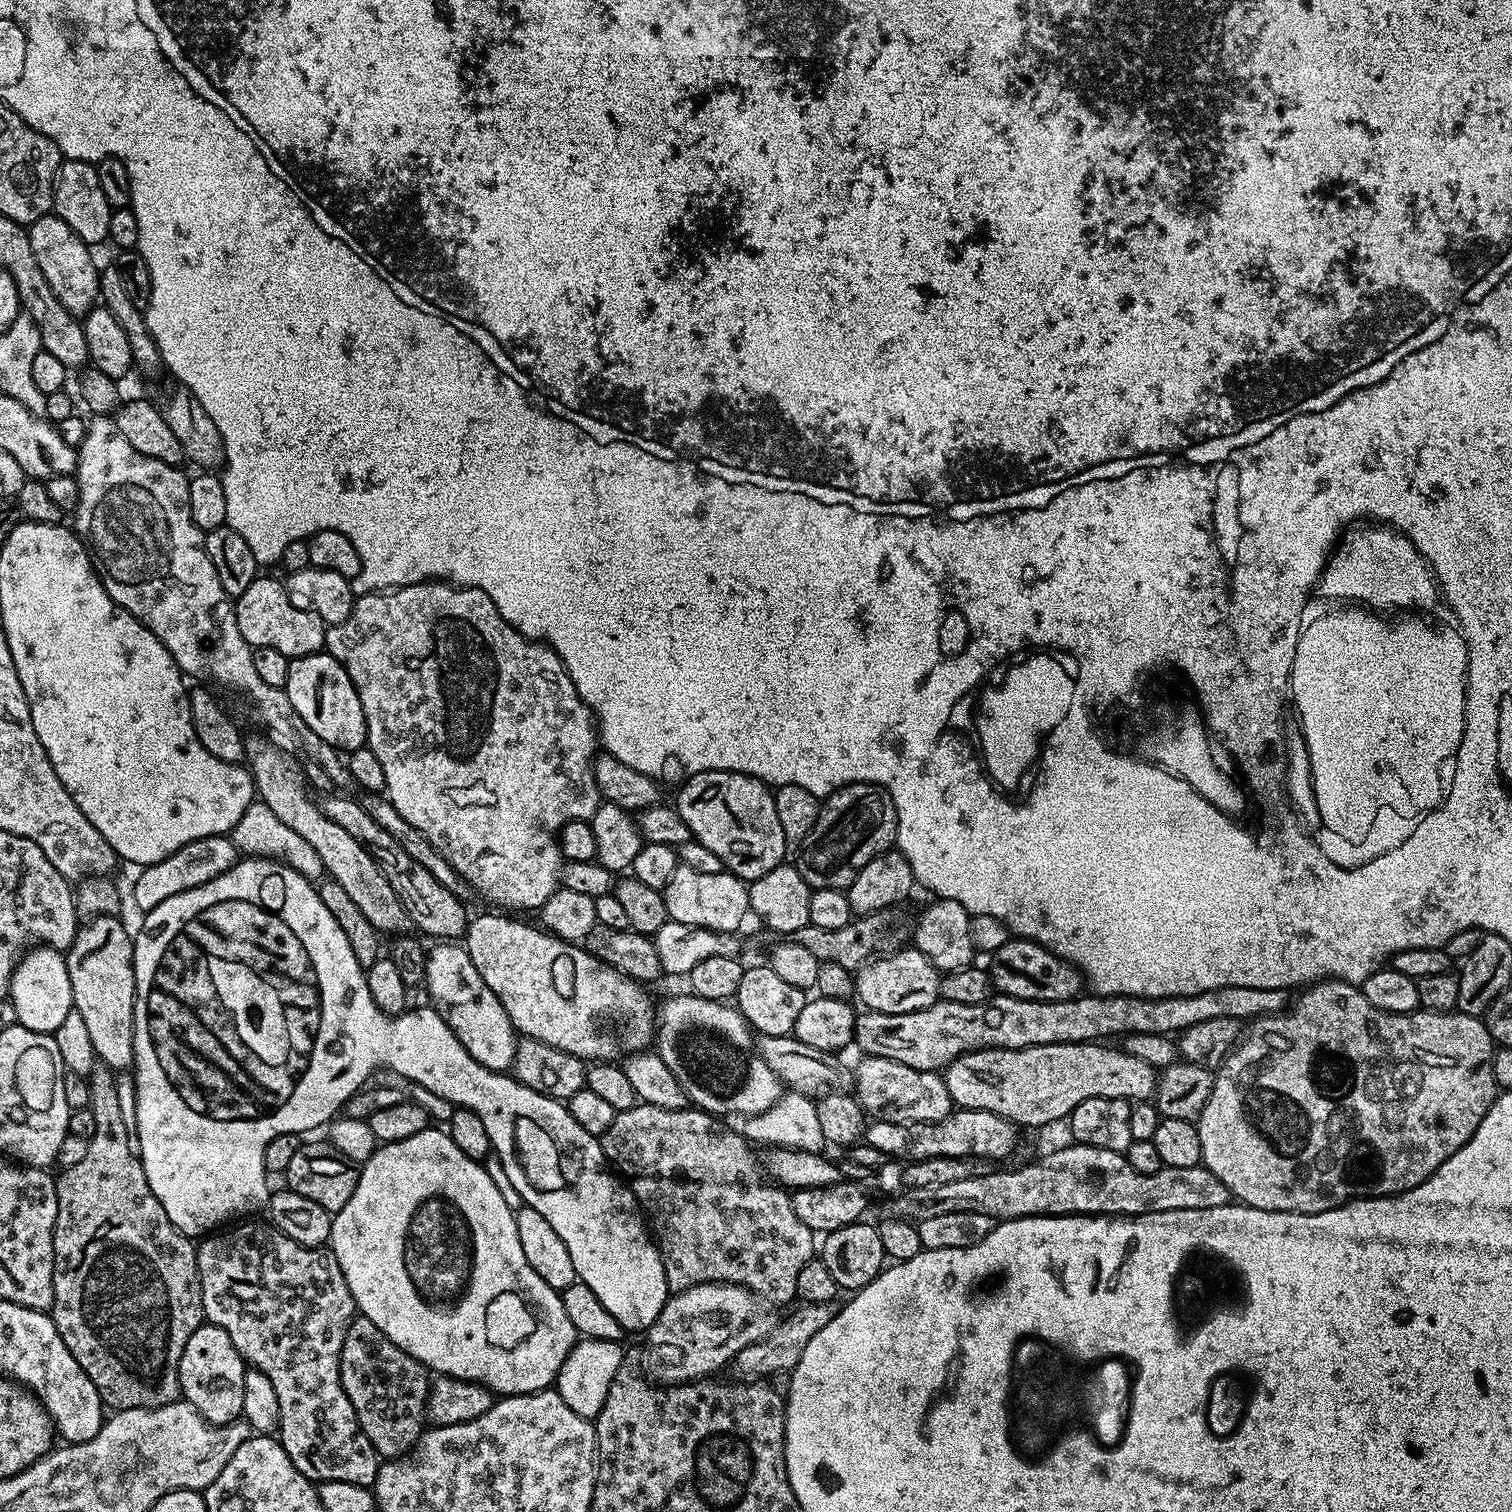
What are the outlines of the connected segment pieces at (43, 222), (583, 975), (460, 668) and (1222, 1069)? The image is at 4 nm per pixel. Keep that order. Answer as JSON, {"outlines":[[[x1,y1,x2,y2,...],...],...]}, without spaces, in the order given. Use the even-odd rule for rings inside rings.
{"outlines":[[[55,214,38,218,27,229,30,250,34,250,34,258,38,258,38,266,46,274,46,282,50,282,50,290,54,290,58,302,77,314,91,312,100,294,100,272,92,261,93,249,81,242,74,230]],[[500,915,504,916,480,916,477,920,475,917,469,923,468,931,462,937,462,944,463,947,468,949,470,962,474,962,474,966,478,969,478,974,482,974,482,982,486,982,486,986,490,986,490,990,494,990,498,1002,502,1002,510,1022,521,1037,537,1040,538,1042,546,1042,558,1050,566,1050,570,1054,579,1056,585,1062,612,1062,625,1054,645,1051,653,1043,656,1035,656,1017,658,1012,654,1004,652,1008,652,1000,648,997,647,990,644,989,647,987,641,981,632,980,626,974,614,970,609,964,602,963,597,956,591,956,588,953,587,947,581,946,579,943,560,940,557,936,553,936,551,932,537,926,535,923,533,923,534,925,523,924,520,920,511,920,508,917,511,915]],[[423,580,420,584,411,584,405,588,393,588,386,592,357,595,352,605,352,612,346,618,346,622,333,624,325,631,324,648,344,667,346,674,350,674,350,682,354,682,354,690,358,690,358,698,362,702,362,710,368,723,366,746,370,750,374,750,374,758,378,758,378,762,382,762,382,774,386,774,384,792,386,793,386,799,394,806,394,810,398,810,398,814,402,814,402,818,406,818,406,822,410,822,410,826,414,826,414,830,421,832,438,849,442,854,442,858,446,858,446,862,450,862,450,866,454,866,456,873,468,883,477,897,485,896,490,903,501,904,504,907,501,909,504,910,512,910,508,908,539,910,546,902,546,898,550,898,550,894,554,894,557,888,561,887,562,857,560,855,558,837,562,826,568,820,591,821,592,815,596,813,598,806,602,802,602,797,594,778,594,770,592,769,598,755,598,725,593,717,591,708,586,706,586,702,582,702,582,698,578,694,570,674,564,669,564,664,558,658,556,651,541,641,527,640,518,630,514,630,514,626,510,626,506,622,506,618,502,618,502,614,498,614,498,606,494,606,494,602,490,602,490,594,486,594,480,588,465,588,451,582,441,582,439,580]],[[1321,980,1301,992,1304,993,1297,1000,1295,997,1283,1012,1251,1021,1236,1047,1215,1069,1210,1098,1195,1121,1198,1138,1202,1142,1203,1167,1209,1168,1214,1178,1226,1186,1229,1197,1239,1203,1258,1210,1302,1214,1318,1214,1341,1208,1353,1198,1394,1196,1426,1182,1426,1178,1436,1173,1446,1158,1470,1142,1474,1130,1478,1130,1482,1118,1486,1118,1490,1106,1496,1101,1498,1089,1492,1069,1494,1041,1488,1033,1487,1023,1481,1017,1468,1016,1459,1010,1417,1010,1406,1014,1378,1010,1370,1006,1363,987,1348,984,1344,980]]]}

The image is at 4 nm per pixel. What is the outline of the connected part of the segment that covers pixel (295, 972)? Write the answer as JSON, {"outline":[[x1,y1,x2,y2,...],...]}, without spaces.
{"outline":[[240,858,236,864,228,872,223,872,218,878,214,878,210,882,206,882,202,886,194,886,194,890,186,890,182,894,174,894,170,898,166,898,166,902,158,902,158,906,154,906,149,912,143,913,144,921,140,924,140,933,137,931,134,936,132,946,132,965,134,966,134,974,136,975,136,1009,134,1010,134,1073,136,1072,136,1124,134,1120,134,1140,138,1145,138,1155,142,1166,146,1170,146,1182,150,1182,150,1190,154,1190,154,1198,158,1198,158,1202,162,1202,162,1210,166,1210,166,1218,170,1218,170,1222,174,1222,174,1226,184,1236,189,1238,203,1238,213,1231,223,1220,232,1220,235,1216,244,1216,251,1208,263,1209,270,1199,270,1187,268,1188,269,1177,264,1170,264,1151,266,1146,270,1146,270,1142,274,1142,274,1138,278,1138,278,1134,305,1134,304,1132,312,1132,315,1128,322,1129,345,1107,345,1104,353,1095,359,1092,369,1083,372,1072,376,1072,379,1068,393,1068,402,1079,408,1080,412,1084,421,1084,426,1090,440,1096,455,1105,456,1108,466,1108,478,1114,478,1118,482,1118,482,1126,486,1126,486,1134,492,1143,492,1152,495,1159,499,1160,502,1170,506,1170,506,1178,510,1178,510,1182,514,1185,514,1190,518,1190,521,1201,527,1207,538,1210,538,1214,542,1214,542,1218,546,1218,546,1222,550,1222,550,1226,558,1233,558,1238,562,1238,562,1243,566,1245,566,1251,570,1253,571,1260,574,1261,574,1270,576,1271,576,1279,581,1284,590,1286,590,1290,598,1298,598,1302,602,1302,602,1306,611,1314,618,1323,622,1325,625,1333,632,1332,643,1333,653,1324,658,1318,658,1314,662,1310,662,1306,667,1302,670,1295,668,1283,666,1282,666,1270,662,1266,662,1258,660,1257,659,1247,650,1235,649,1225,646,1223,645,1217,642,1215,642,1209,636,1203,636,1195,633,1194,627,1183,610,1167,608,1160,604,1157,604,1147,600,1144,599,1139,591,1136,586,1130,582,1130,582,1126,578,1126,578,1122,574,1122,574,1118,569,1114,567,1107,561,1101,550,1098,546,1094,538,1094,538,1090,530,1090,530,1086,519,1084,515,1076,505,1074,503,1072,495,1072,486,1066,482,1066,474,1058,470,1058,470,1054,466,1050,466,1046,462,1046,462,1042,458,1042,458,1038,454,1034,454,1030,450,1030,450,1026,446,1026,446,1022,436,1012,436,1009,431,1006,425,1008,413,1007,411,1010,405,1010,399,1016,387,1016,378,1005,374,1002,374,998,370,998,370,986,368,985,368,974,366,969,360,965,358,958,354,958,354,950,350,950,350,938,346,938,346,934,342,931,342,926,338,926,338,922,334,922,334,914,330,914,330,910,326,910,326,906,322,903,322,898,318,891,317,885,313,881,308,880,298,871,292,869,286,863,280,863,277,860,267,858]]}

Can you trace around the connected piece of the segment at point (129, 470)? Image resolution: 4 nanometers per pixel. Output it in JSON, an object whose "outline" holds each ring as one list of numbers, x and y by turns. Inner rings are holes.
{"outline":[[96,414,88,420,86,438,82,438,80,443,74,473,80,491,74,513,74,531,88,549,106,594,110,594,115,604,125,608,155,634,158,642,170,650,185,677,201,676,204,680,213,680,224,688,241,692,260,711,265,726,277,736,273,736,277,741,285,745,293,744,288,746,301,757,308,756,304,758,322,766,322,770,330,774,330,782,337,789,347,789,344,787,351,785,353,778,347,763,343,759,340,761,341,753,330,746,330,742,318,738,318,734,314,734,314,730,302,722,302,714,290,706,290,698,282,688,262,682,262,677,258,675,254,666,253,647,242,638,242,630,238,630,233,597,222,590,222,582,218,582,218,570,214,570,214,562,210,562,204,549,205,533,194,522,194,514,190,514,189,477,184,476,183,470,183,467,168,465,134,450,117,430,111,415]]}

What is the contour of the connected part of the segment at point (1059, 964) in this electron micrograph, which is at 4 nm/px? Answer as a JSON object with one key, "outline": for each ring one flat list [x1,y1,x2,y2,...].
{"outline":[[1010,938,998,951,991,953,990,960,992,960,992,968,990,967,992,986,997,993,1038,1002,1074,1000,1081,995,1080,969,1032,940]]}

